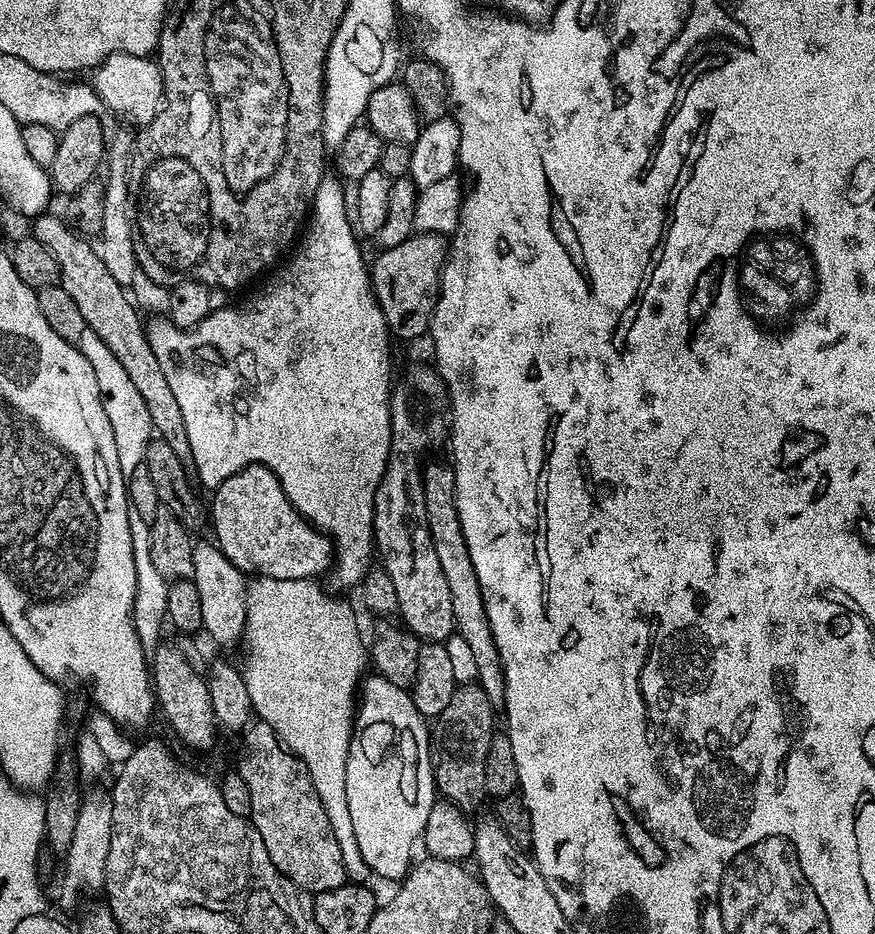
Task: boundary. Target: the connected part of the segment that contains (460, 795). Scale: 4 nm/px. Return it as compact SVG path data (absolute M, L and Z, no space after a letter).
M479 683L461 684L454 690L454 698L450 698L446 710L435 717L430 728L430 751L432 753L432 777L436 780L436 791L449 804L456 805L461 810L468 807L476 800L476 795L481 795L484 787L484 763L486 750L490 750L490 742L494 735L492 729L492 700L484 688L479 688Z

